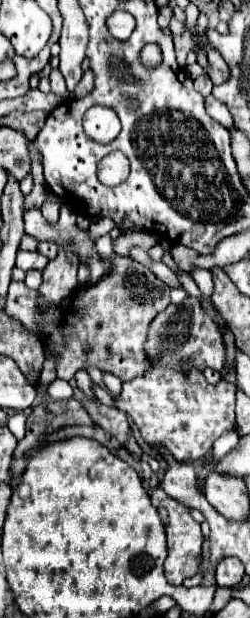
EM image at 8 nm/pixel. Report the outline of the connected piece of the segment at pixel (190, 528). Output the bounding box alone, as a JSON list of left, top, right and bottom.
[151,487,203,585]

